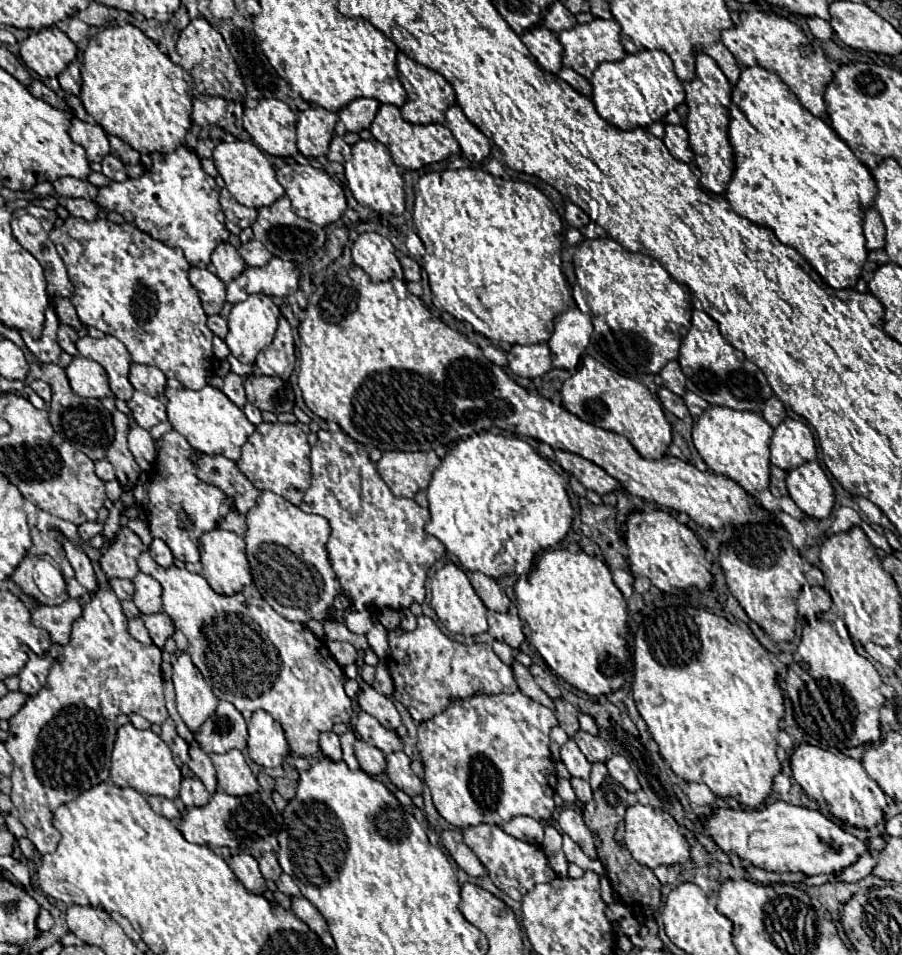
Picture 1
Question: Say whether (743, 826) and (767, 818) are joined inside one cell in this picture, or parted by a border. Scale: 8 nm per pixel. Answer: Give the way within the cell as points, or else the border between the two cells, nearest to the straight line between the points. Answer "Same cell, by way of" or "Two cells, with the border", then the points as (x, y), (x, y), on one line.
Same cell, by way of (749, 820)

